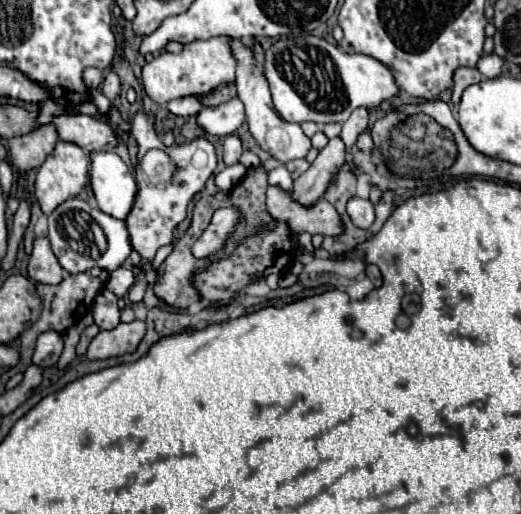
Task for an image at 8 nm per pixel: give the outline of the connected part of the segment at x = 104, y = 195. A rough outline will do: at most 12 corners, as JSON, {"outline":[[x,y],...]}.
{"outline":[[116,153],[92,155],[100,211],[126,219],[136,179]]}

